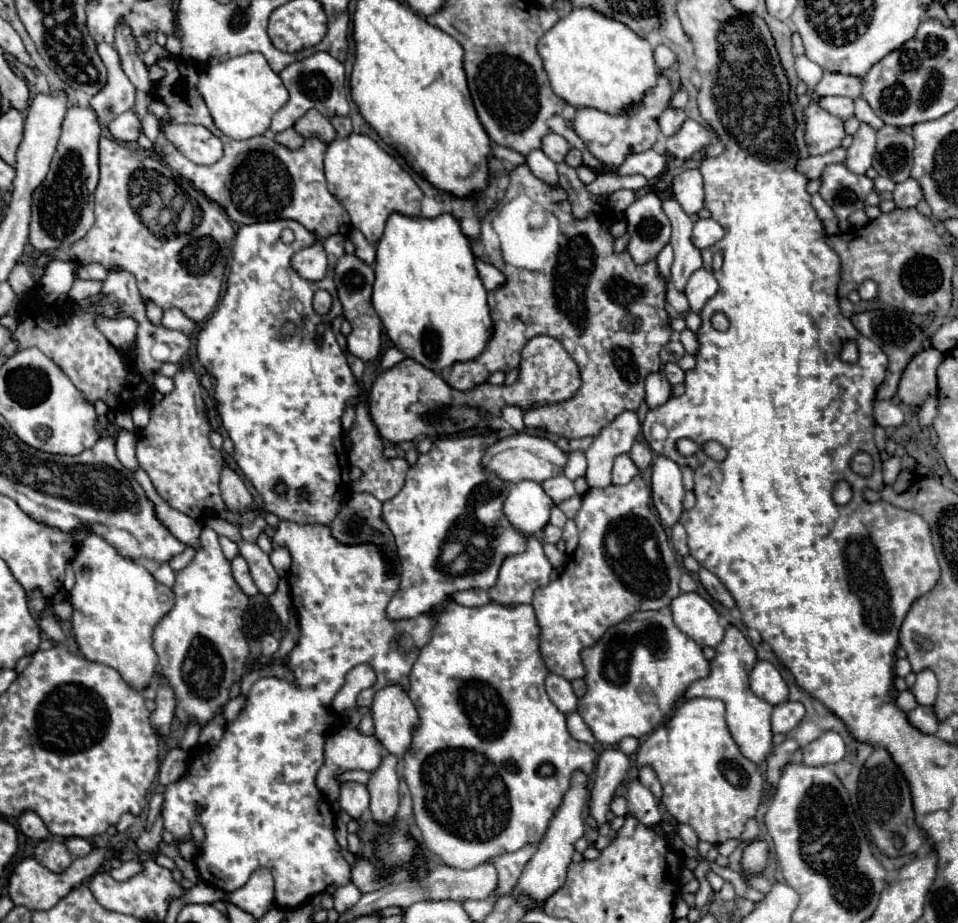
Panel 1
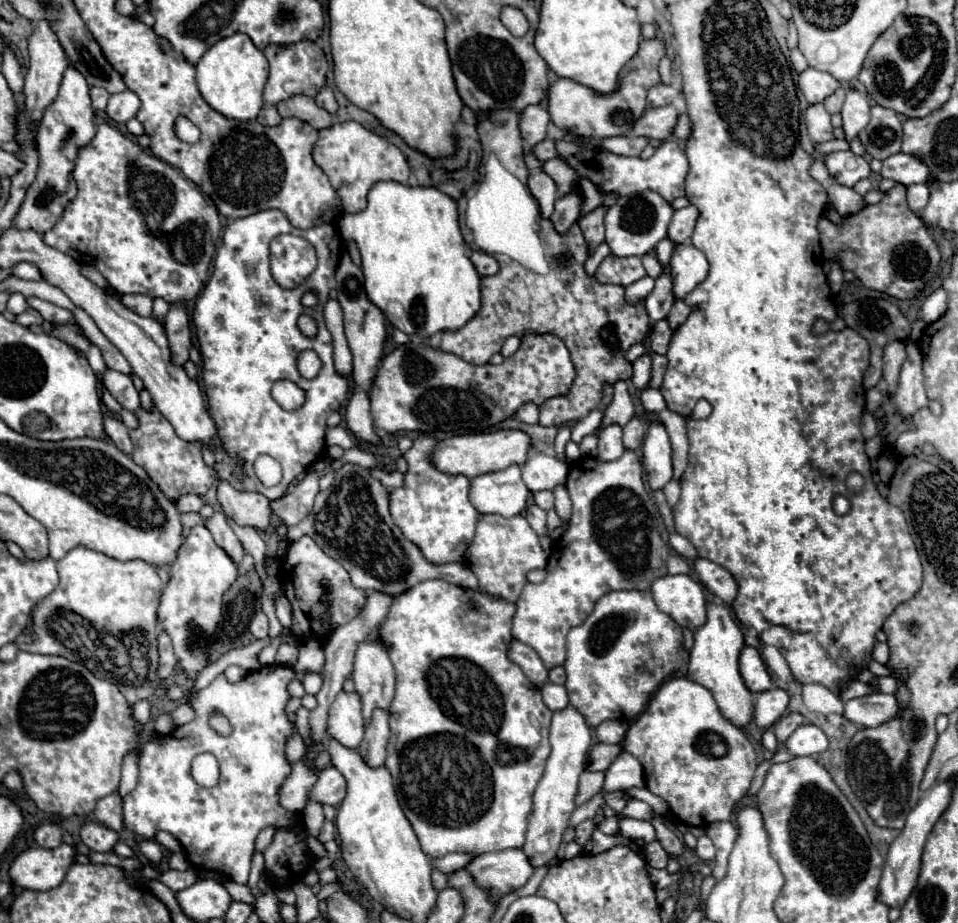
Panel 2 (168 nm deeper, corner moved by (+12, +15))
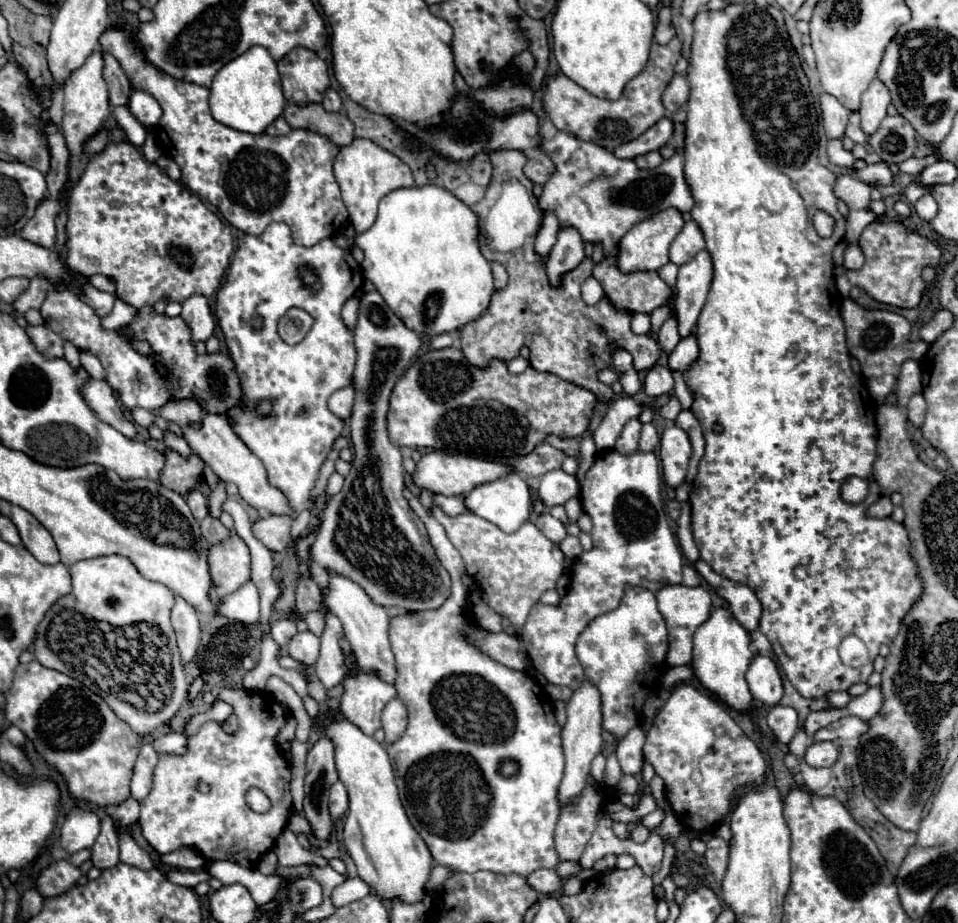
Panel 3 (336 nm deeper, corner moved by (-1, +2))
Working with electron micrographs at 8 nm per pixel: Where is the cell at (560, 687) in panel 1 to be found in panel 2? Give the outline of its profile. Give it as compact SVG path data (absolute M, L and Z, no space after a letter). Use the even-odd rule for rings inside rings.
M511 640L509 648L507 648L507 656L525 672L525 676L535 684L535 686L543 686L543 682L547 682L547 668L543 666L543 662L539 660L539 656L535 654L533 648Z

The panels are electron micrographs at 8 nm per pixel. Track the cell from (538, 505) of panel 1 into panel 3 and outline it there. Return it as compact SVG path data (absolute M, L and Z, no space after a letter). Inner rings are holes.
M510 473L504 479L474 487L466 495L466 507L474 515L478 515L478 517L494 523L496 527L500 527L502 531L512 533L512 531L520 529L520 525L524 525L524 521L528 521L528 517L532 513L532 497L530 497L530 489L528 489L526 481L518 473Z

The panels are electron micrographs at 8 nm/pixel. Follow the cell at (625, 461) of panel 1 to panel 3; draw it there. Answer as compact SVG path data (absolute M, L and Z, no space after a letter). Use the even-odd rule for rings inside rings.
M638 419L628 421L628 423L624 425L624 429L622 429L622 433L618 435L618 439L616 439L616 447L614 447L614 449L616 449L618 453L624 453L624 455L634 453L634 451L638 449L640 427L642 427L642 423L640 423Z

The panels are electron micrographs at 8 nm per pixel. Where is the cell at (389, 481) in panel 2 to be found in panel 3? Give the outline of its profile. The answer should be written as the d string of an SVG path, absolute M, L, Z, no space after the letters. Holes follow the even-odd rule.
M432 505L430 513L444 525L448 539L460 551L466 563L466 573L484 591L484 601L496 613L508 617L516 629L520 629L526 623L532 605L540 601L544 591L554 589L558 577L564 571L564 553L560 547L552 545L552 541L548 541L544 533L540 533L540 529L536 529L532 523L524 523L514 533L504 533L500 527L476 515L448 517L438 505Z

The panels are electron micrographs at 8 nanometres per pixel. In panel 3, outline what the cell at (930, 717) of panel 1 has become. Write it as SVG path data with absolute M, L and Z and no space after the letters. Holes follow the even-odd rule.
M842 717L840 721L834 721L832 725L820 729L814 739L816 741L848 741L848 739L860 739L868 731L868 721L860 717Z

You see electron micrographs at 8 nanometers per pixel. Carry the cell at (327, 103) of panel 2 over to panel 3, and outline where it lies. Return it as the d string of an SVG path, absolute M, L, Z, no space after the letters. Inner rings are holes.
M328 89L326 95L324 95L324 101L322 101L322 107L326 111L340 111L342 109L342 101L340 101L340 95L336 89Z

